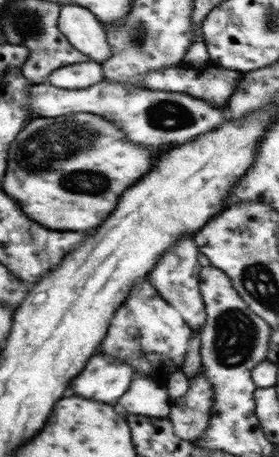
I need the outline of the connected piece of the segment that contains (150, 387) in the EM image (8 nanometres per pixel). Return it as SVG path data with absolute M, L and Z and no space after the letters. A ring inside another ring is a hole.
M151 377L135 379L129 391L119 399L119 403L135 415L147 415L168 419L172 402L167 395L167 387L159 387Z

